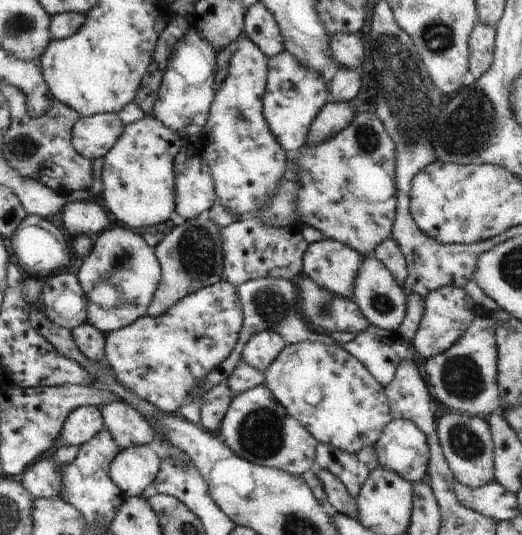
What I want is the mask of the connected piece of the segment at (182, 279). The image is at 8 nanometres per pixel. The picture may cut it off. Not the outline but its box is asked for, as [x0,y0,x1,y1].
[147,212,224,317]

